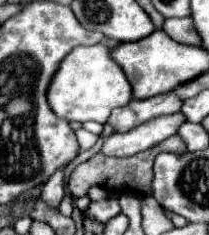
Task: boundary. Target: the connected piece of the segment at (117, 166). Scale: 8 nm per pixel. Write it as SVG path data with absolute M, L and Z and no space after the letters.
M173 135L169 139L165 139L163 143L147 149L147 151L141 151L137 155L131 155L131 157L125 157L125 159L117 159L117 157L103 157L103 153L97 153L93 155L89 161L81 163L79 167L75 167L75 171L71 173L69 181L67 181L67 191L71 193L73 199L79 199L79 197L85 197L87 191L93 187L93 185L99 185L103 187L105 191L109 193L117 193L117 195L123 195L127 193L127 187L129 191L135 191L135 193L141 193L141 189L149 189L151 187L151 181L153 181L153 161L159 153L185 153L185 141L181 141L181 137Z

